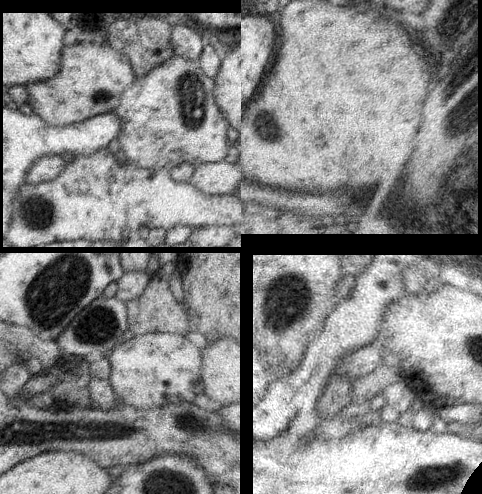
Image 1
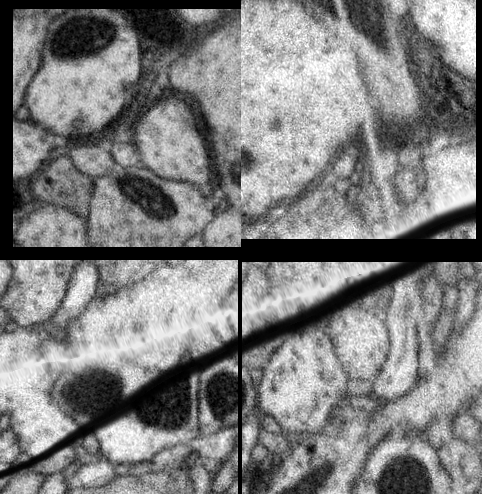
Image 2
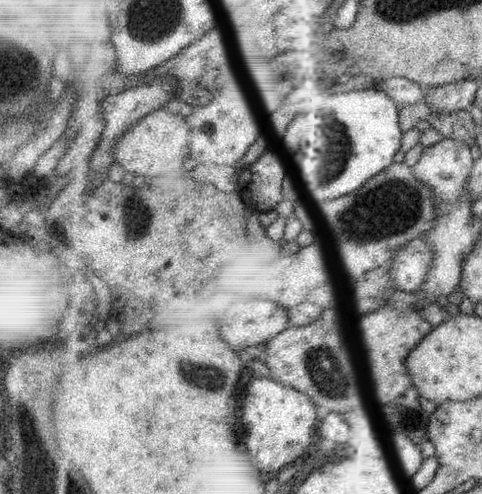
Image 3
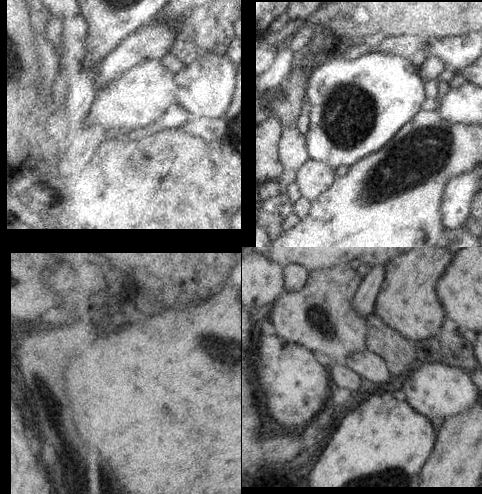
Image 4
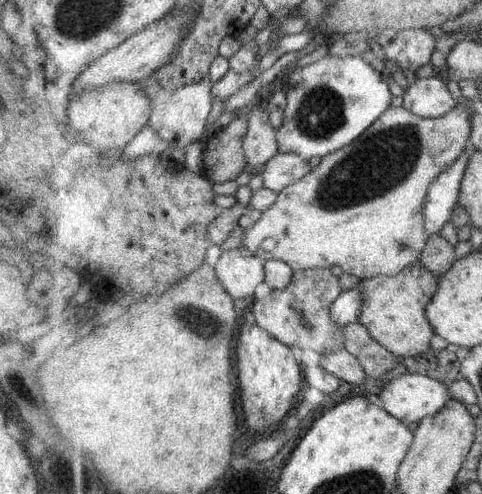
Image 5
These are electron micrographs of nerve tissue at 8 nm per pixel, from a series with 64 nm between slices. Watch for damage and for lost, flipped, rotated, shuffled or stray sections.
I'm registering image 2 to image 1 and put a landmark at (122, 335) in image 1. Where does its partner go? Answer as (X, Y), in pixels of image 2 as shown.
(253, 379)

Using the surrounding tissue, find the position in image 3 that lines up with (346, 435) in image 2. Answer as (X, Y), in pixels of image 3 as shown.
(198, 70)

